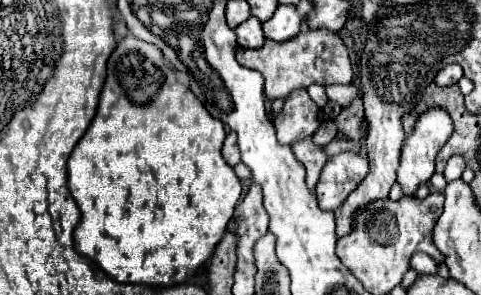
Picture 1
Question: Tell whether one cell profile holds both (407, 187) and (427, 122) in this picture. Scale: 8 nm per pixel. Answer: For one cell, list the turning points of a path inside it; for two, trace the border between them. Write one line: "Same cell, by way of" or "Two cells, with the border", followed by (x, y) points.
Same cell, by way of (407, 173)

